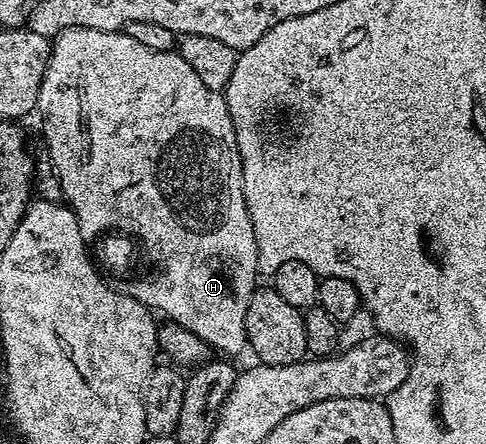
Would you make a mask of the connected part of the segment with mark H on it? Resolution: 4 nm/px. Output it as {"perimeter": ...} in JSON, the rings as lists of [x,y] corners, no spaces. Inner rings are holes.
{"perimeter":[[[72,26],[62,30],[56,34],[51,42],[51,53],[47,56],[47,66],[43,69],[43,79],[41,80],[41,88],[39,89],[39,105],[37,114],[43,117],[43,138],[45,141],[45,149],[51,157],[51,167],[55,169],[55,174],[59,178],[59,183],[63,189],[63,196],[66,205],[71,207],[75,213],[75,219],[79,225],[79,230],[84,236],[91,234],[99,234],[98,236],[106,235],[108,232],[122,232],[124,235],[133,236],[134,241],[144,246],[153,257],[159,261],[159,271],[152,276],[148,282],[140,284],[136,290],[133,290],[133,297],[141,304],[145,304],[147,309],[152,312],[158,312],[164,319],[176,322],[179,326],[184,326],[187,330],[192,330],[202,342],[206,342],[212,351],[220,350],[220,355],[231,356],[227,354],[239,354],[242,350],[248,349],[247,333],[245,332],[245,312],[249,308],[249,300],[255,294],[257,283],[255,277],[261,274],[259,268],[259,253],[257,252],[257,236],[253,232],[253,224],[249,216],[249,208],[245,204],[245,192],[243,191],[243,161],[239,155],[237,148],[237,136],[235,135],[235,125],[229,116],[229,108],[227,107],[226,97],[220,91],[207,90],[205,84],[201,84],[201,76],[197,76],[197,72],[193,72],[193,68],[189,68],[189,64],[178,52],[166,50],[165,52],[153,52],[153,48],[145,48],[145,44],[137,44],[137,40],[133,40],[125,32],[116,32],[113,30],[86,30],[80,26]]]}

